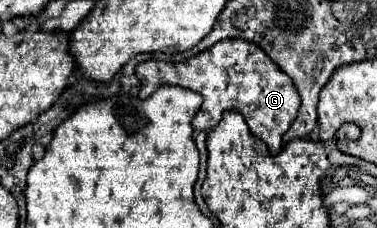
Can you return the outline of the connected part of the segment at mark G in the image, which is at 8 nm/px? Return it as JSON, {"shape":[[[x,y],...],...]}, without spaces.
{"shape":[[[241,39],[219,41],[211,49],[181,63],[165,63],[157,59],[143,61],[137,65],[135,75],[141,81],[139,99],[147,99],[153,91],[165,85],[177,85],[199,93],[203,97],[203,107],[193,119],[193,127],[199,131],[213,129],[221,121],[223,111],[241,113],[251,135],[265,141],[271,155],[281,151],[283,135],[291,127],[299,109],[299,93],[293,81],[257,45]]]}

